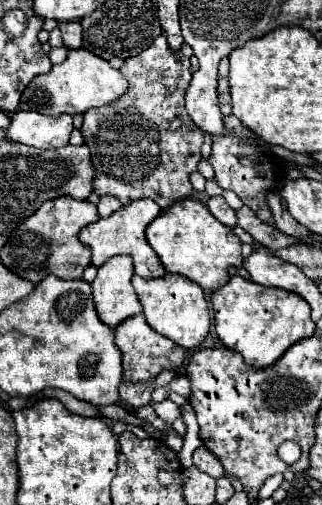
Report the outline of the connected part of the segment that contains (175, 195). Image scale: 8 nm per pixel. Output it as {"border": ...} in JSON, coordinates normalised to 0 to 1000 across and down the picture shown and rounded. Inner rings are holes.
{"border":[[[503,65],[503,77],[491,77],[491,85],[472,85],[466,93],[453,93],[453,101],[441,101],[422,113],[398,113],[385,121],[379,145],[404,164],[398,180],[342,208],[267,220],[248,255],[261,283],[280,291],[286,323],[298,339],[292,382],[348,386],[373,394],[379,406],[398,406],[422,394],[472,394],[503,414],[516,414],[528,410],[528,402],[596,386],[596,366],[584,350],[596,339],[609,339],[609,327],[627,315],[621,291],[634,283],[634,267],[571,216],[571,184],[596,156],[590,117],[565,105],[528,101],[516,85],[516,69]]]}

